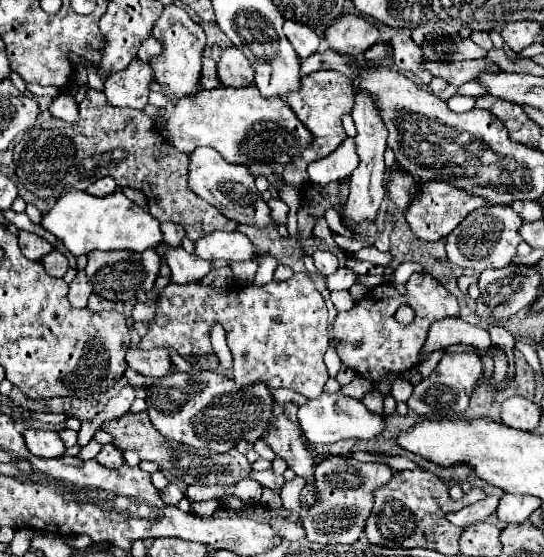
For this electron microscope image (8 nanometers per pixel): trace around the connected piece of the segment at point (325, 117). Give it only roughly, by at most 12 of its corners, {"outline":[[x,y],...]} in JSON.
{"outline":[[334,70],[312,72],[286,102],[312,134],[284,182],[300,190],[306,166],[346,138],[354,86]]}

